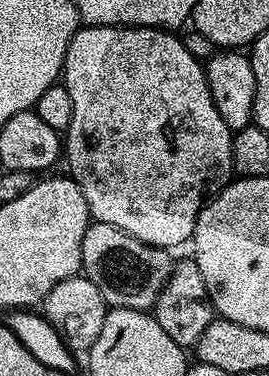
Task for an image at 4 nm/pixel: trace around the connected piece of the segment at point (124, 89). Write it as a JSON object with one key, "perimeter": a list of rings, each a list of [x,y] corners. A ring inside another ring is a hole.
{"perimeter":[[[85,25],[78,28],[71,43],[67,43],[63,70],[63,83],[67,87],[67,95],[71,95],[71,123],[63,134],[63,157],[66,162],[69,160],[68,176],[72,177],[79,191],[83,191],[83,199],[87,199],[90,218],[99,223],[111,223],[111,227],[119,227],[119,231],[127,231],[127,235],[153,245],[156,249],[170,251],[176,250],[176,245],[181,245],[184,241],[186,244],[192,238],[203,202],[210,195],[220,193],[235,177],[234,130],[227,127],[223,115],[219,115],[219,107],[215,107],[215,99],[211,99],[211,87],[205,78],[204,64],[195,55],[191,55],[191,51],[187,51],[184,40],[177,36],[176,32],[167,29],[152,29],[142,25]]]}

